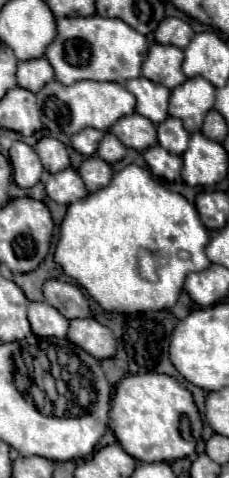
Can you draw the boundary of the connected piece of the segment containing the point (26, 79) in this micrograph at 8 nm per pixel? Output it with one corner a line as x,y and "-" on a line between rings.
44,56
38,60
26,60
18,64
18,86
30,92
38,92
50,80
54,80
54,70

